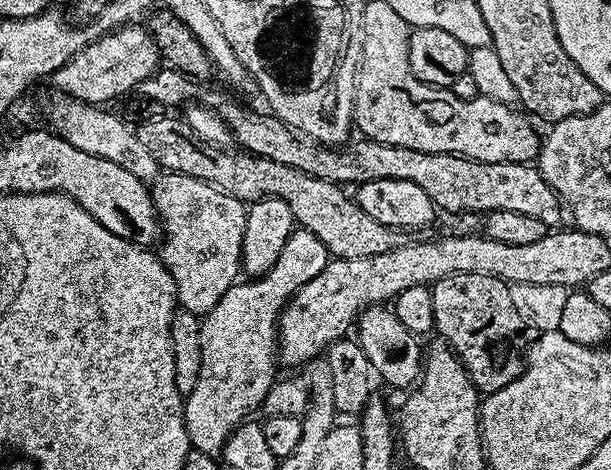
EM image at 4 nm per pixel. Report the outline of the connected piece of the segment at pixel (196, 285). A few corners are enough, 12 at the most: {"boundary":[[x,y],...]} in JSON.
{"boundary":[[199,178],[151,184],[159,259],[204,317],[238,283],[246,205]]}

